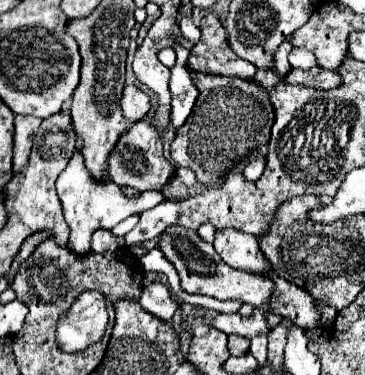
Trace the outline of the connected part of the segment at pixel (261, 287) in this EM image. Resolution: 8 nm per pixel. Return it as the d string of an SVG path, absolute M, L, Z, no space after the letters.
M180 225L168 227L164 229L164 233L160 233L160 243L156 247L174 265L180 277L180 285L186 293L208 295L220 301L242 299L244 303L250 303L254 307L264 305L268 301L268 293L272 293L272 281L268 281L268 277L252 277L252 273L230 269L228 265L224 265L224 261L220 261L220 255L214 251L214 247L206 241L200 241L198 233L192 229L184 229Z

